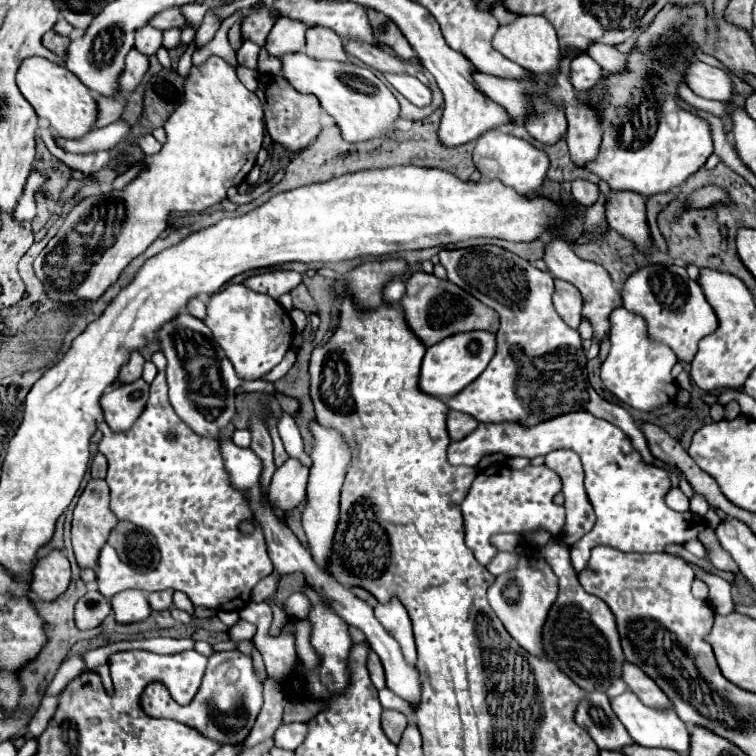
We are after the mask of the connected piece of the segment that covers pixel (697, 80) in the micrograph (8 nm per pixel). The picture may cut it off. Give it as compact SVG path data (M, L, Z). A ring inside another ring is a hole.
M694 61L686 71L686 85L704 99L730 101L734 97L734 83L726 71Z

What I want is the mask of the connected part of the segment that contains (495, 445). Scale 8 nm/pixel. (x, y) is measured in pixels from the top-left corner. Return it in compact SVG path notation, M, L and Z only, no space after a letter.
M572 411L552 417L536 427L524 427L522 423L480 423L466 439L452 441L448 445L450 465L474 467L484 455L502 453L506 457L538 457L548 455L554 449L574 449L584 465L584 485L588 499L596 511L596 525L578 543L572 545L572 565L576 573L586 567L590 549L596 545L610 545L620 551L658 553L670 543L688 543L708 529L708 523L692 513L672 511L664 503L664 495L670 489L670 475L662 467L644 463L642 455L632 447L628 435L620 427L594 417L588 411Z

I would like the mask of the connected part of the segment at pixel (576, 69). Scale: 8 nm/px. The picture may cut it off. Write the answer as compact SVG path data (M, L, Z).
M580 53L572 59L570 81L576 91L588 91L600 81L600 77L602 77L602 67L588 53Z

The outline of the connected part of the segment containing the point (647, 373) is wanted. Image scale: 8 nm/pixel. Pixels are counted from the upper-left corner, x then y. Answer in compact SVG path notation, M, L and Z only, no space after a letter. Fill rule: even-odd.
M616 307L610 315L610 353L606 361L602 363L602 383L608 391L612 391L622 403L640 409L640 411L656 411L662 407L672 405L674 409L682 413L690 413L692 405L680 403L680 387L676 385L676 379L672 377L672 367L676 365L676 355L672 349L668 349L662 343L654 343L648 339L646 333L646 321L624 307Z

